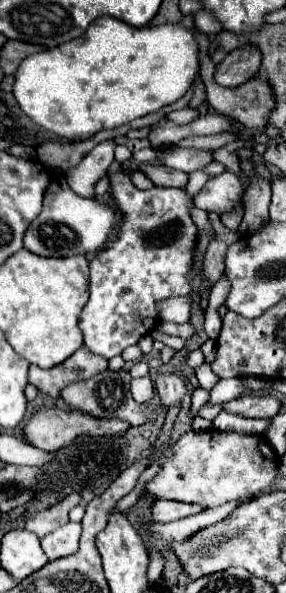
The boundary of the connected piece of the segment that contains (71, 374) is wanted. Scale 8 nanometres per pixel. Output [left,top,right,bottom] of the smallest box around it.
[28,346,108,402]

